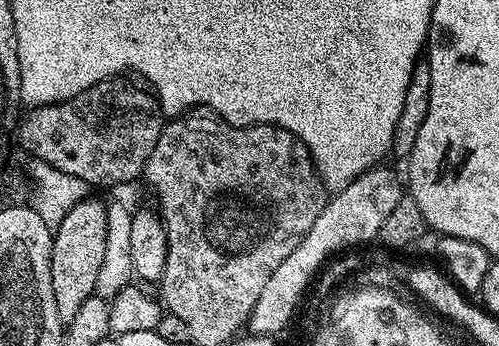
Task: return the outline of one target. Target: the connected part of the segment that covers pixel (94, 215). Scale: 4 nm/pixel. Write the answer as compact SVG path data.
M85 196L54 227L52 235L52 259L50 280L54 284L54 305L58 307L58 320L66 328L86 300L96 294L98 272L102 272L102 260L106 260L106 236L108 235L108 206L92 196Z

